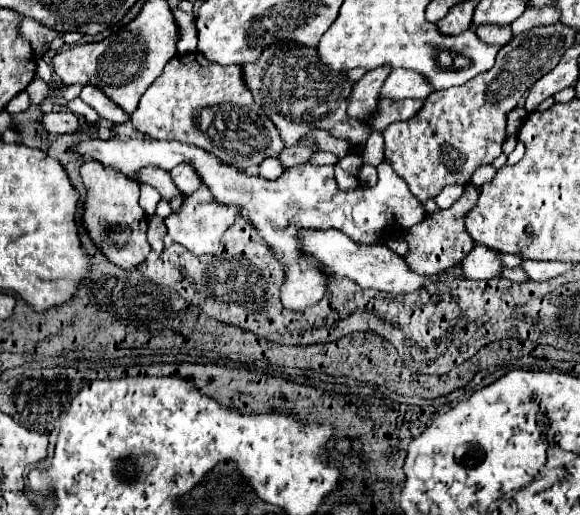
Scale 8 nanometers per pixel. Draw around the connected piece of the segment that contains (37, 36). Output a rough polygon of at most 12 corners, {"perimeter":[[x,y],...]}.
{"perimeter":[[24,19],[20,33],[34,53],[60,35],[34,19]]}

